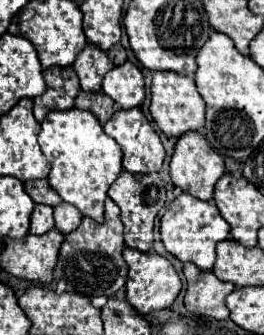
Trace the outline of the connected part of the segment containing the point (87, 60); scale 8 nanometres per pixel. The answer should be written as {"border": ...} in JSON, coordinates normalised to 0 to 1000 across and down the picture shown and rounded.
{"border":[[[333,128],[280,182],[280,212],[303,230],[311,272],[379,272],[394,224],[432,200],[432,188],[402,170],[386,146]]]}

